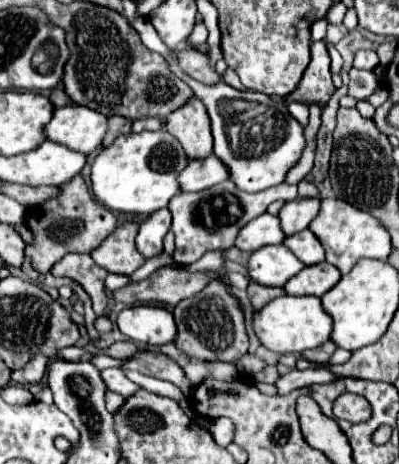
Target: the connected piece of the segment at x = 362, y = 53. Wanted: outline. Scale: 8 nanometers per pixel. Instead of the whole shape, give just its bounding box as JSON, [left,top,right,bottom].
[354,50,378,70]

